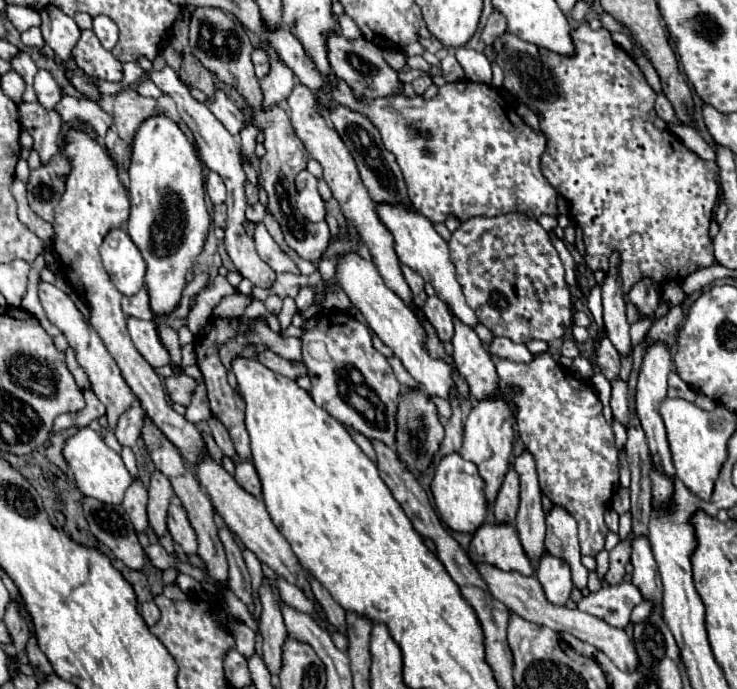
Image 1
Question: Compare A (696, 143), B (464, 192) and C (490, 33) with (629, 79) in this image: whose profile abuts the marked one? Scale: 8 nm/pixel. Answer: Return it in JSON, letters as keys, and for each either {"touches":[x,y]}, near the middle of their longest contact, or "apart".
{"A":{"touches":[689,147]},"B":{"touches":[541,169]},"C":{"touches":[497,39]}}

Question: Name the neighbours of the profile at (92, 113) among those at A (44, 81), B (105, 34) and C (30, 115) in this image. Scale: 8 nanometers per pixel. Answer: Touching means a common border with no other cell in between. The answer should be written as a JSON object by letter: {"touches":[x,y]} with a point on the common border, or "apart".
{"A":{"touches":[58,101]},"B":"apart","C":{"touches":[59,114]}}

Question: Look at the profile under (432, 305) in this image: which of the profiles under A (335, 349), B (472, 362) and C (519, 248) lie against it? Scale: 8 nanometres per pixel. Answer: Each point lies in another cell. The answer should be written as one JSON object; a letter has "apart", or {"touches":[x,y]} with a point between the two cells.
{"A":"apart","B":{"touches":[453,329]},"C":"apart"}

